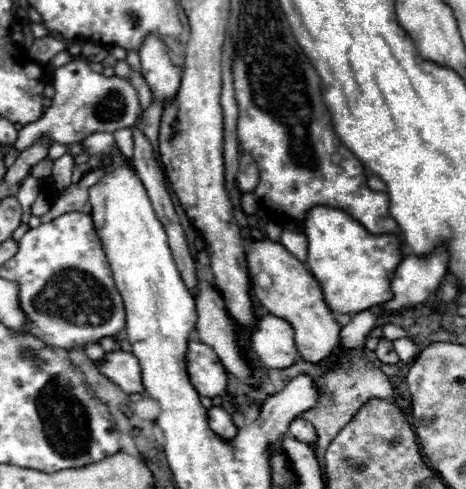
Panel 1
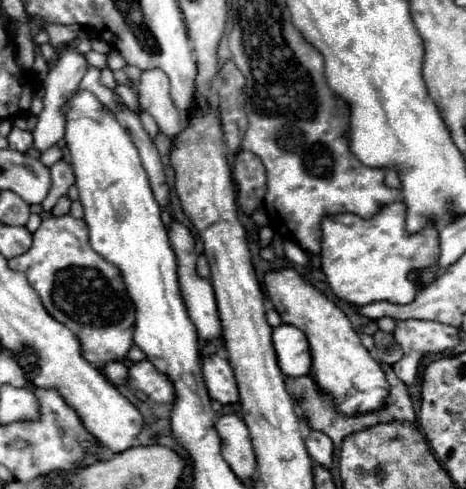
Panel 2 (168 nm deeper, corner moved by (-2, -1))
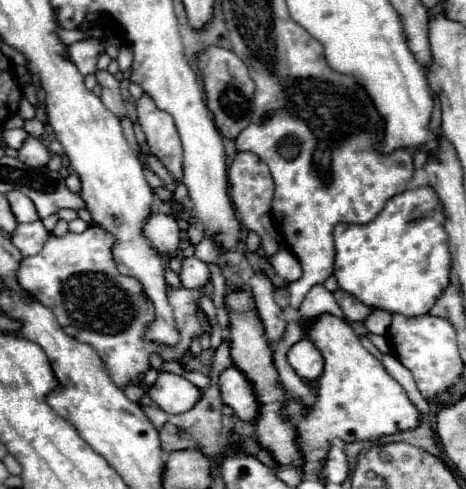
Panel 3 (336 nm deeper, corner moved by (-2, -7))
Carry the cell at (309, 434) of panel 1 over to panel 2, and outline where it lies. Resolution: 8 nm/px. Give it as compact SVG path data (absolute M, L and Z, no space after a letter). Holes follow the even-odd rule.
M311 429L307 439L305 439L305 445L307 445L307 451L309 455L323 467L329 467L331 465L331 457L333 457L333 443L331 439L321 433L321 431L315 431Z

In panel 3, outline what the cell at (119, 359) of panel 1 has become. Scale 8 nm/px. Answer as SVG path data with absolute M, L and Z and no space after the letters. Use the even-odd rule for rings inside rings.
M159 373L159 379L149 389L149 395L155 405L159 405L167 413L185 413L195 407L201 399L201 389L195 387L181 375Z

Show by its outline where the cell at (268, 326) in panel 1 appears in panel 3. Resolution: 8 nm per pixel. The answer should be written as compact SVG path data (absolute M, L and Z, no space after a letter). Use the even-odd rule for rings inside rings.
M309 339L295 343L287 353L287 359L291 367L297 371L297 375L307 381L315 381L323 375L323 367L325 367L323 355Z

